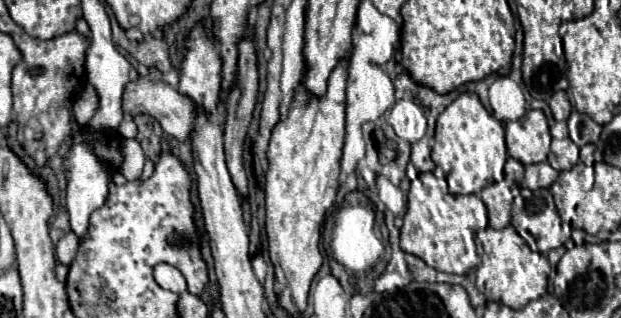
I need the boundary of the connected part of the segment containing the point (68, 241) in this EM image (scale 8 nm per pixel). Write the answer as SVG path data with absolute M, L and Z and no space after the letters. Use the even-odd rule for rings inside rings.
M67 232L67 234L59 240L59 244L57 244L57 250L55 250L57 260L59 260L63 266L69 266L69 264L73 262L75 254L77 254L77 248L79 248L77 236L75 236L73 232Z

